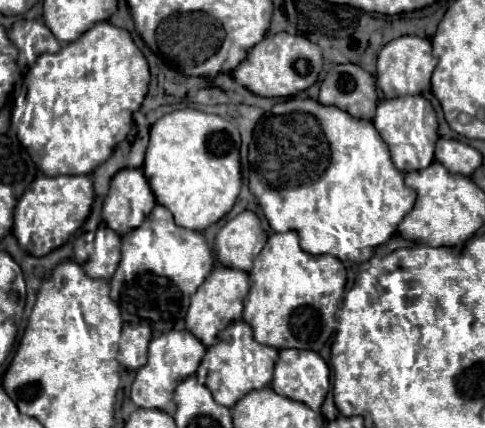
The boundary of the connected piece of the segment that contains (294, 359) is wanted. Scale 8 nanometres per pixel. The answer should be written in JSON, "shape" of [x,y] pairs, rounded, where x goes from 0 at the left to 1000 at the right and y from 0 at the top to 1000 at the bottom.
{"shape":[[[581,815],[577,820],[577,839],[569,848],[565,862],[565,886],[561,886],[561,909],[573,923],[586,923],[594,932],[631,942],[643,960],[660,960],[668,928],[680,909],[680,890],[676,890],[680,862],[668,848],[668,839],[647,825],[647,820],[614,820],[614,815]]]}

